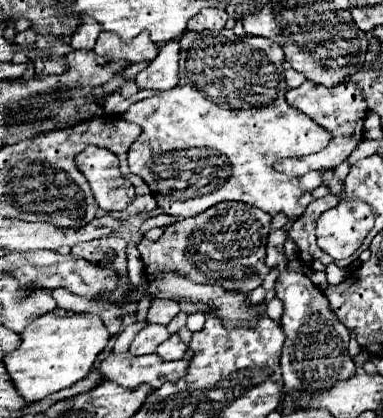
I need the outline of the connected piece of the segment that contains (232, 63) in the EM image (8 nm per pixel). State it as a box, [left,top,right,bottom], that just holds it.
[122,31,330,219]

